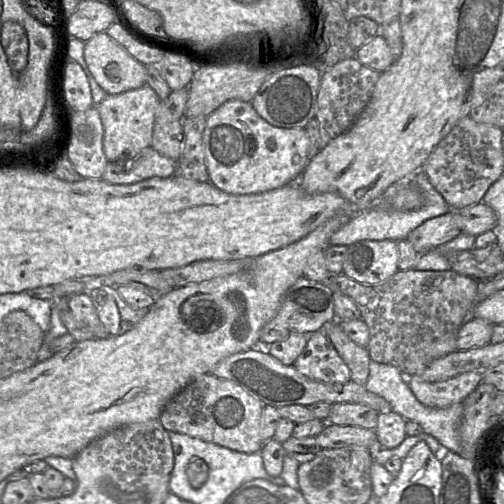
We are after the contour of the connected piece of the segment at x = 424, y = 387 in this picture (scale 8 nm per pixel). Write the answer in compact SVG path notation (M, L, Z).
M465 372L448 380L426 382L419 375L408 377L408 385L419 402L432 408L462 403L482 382L484 372Z

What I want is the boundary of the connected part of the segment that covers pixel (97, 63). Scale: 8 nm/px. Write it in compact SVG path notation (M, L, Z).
M106 32L97 33L85 42L84 59L95 80L108 95L146 84L146 66Z

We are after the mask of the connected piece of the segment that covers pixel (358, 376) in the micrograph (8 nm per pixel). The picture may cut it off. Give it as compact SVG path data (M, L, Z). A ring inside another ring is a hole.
M337 319L325 323L322 331L349 367L351 381L365 385L369 376L371 361L367 348L352 341L342 330Z

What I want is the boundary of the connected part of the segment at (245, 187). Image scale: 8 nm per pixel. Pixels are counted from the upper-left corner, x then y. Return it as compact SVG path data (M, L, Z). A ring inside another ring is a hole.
M229 100L206 118L203 146L209 181L232 195L265 193L298 181L308 164L309 137L304 128L280 128L270 125L254 109L251 102Z

